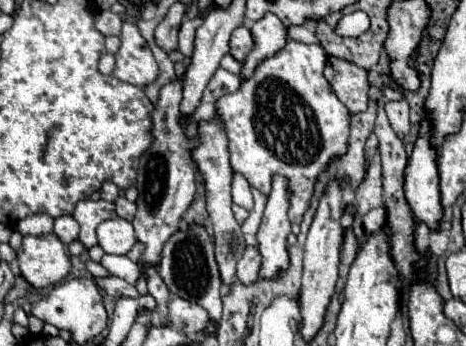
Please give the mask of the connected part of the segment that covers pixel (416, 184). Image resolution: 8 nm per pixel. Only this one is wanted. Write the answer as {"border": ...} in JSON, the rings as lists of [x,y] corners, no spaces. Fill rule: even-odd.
{"border":[[[421,121],[421,135],[415,143],[413,155],[405,169],[405,197],[415,221],[423,221],[431,231],[441,219],[437,151],[429,145],[429,121]]]}

